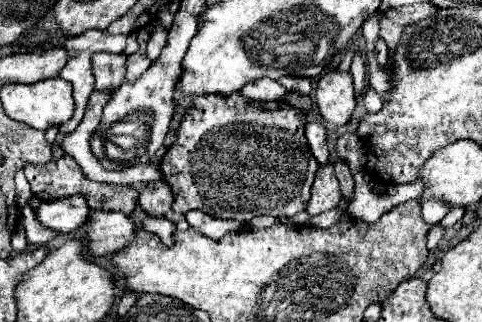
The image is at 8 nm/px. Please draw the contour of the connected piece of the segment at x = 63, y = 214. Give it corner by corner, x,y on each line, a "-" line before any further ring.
70,196
54,202
42,202
34,214
36,220
50,230
56,232
72,232
86,222
90,208
84,196

